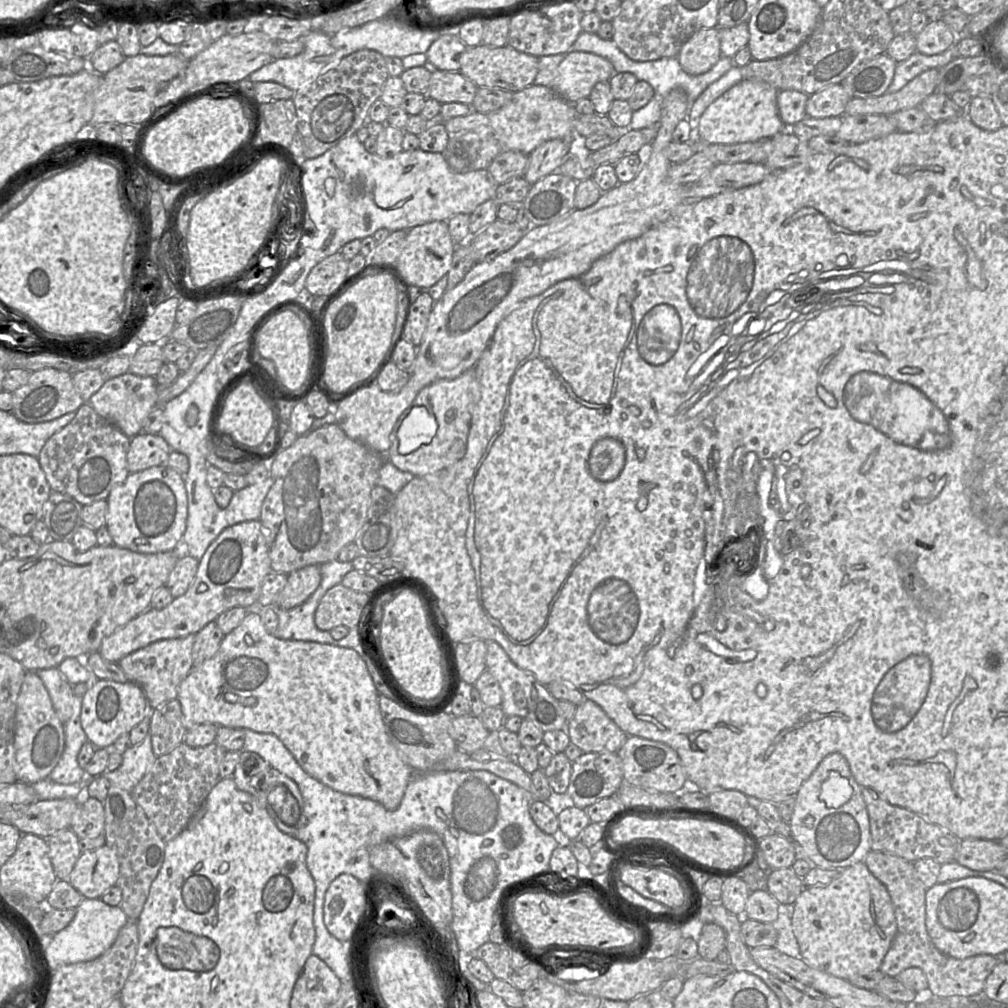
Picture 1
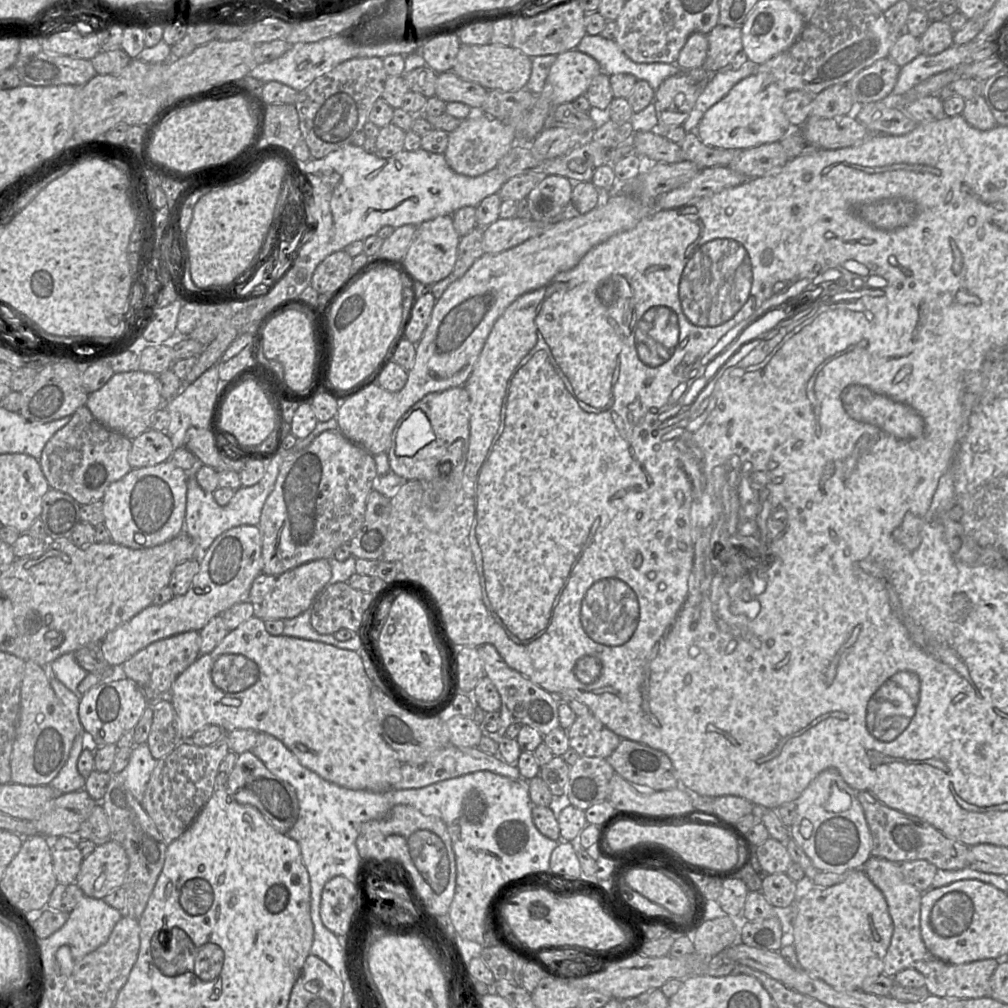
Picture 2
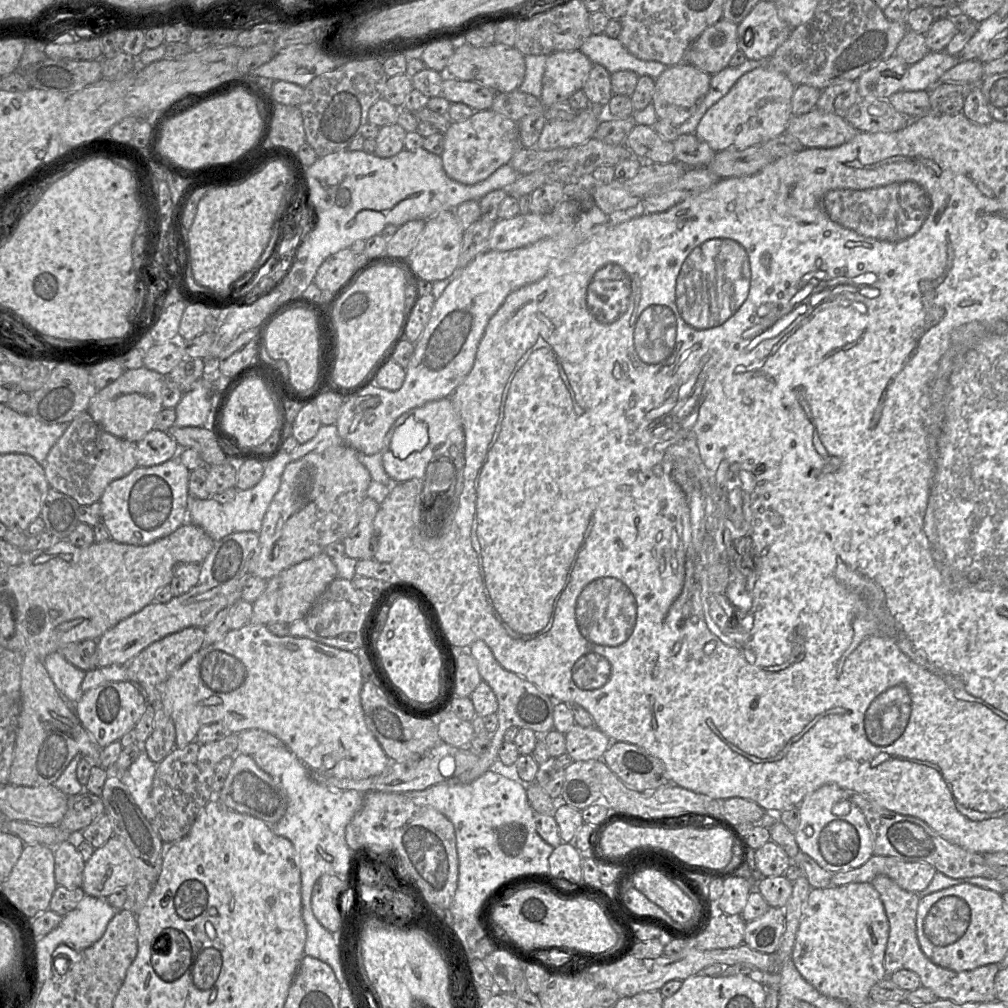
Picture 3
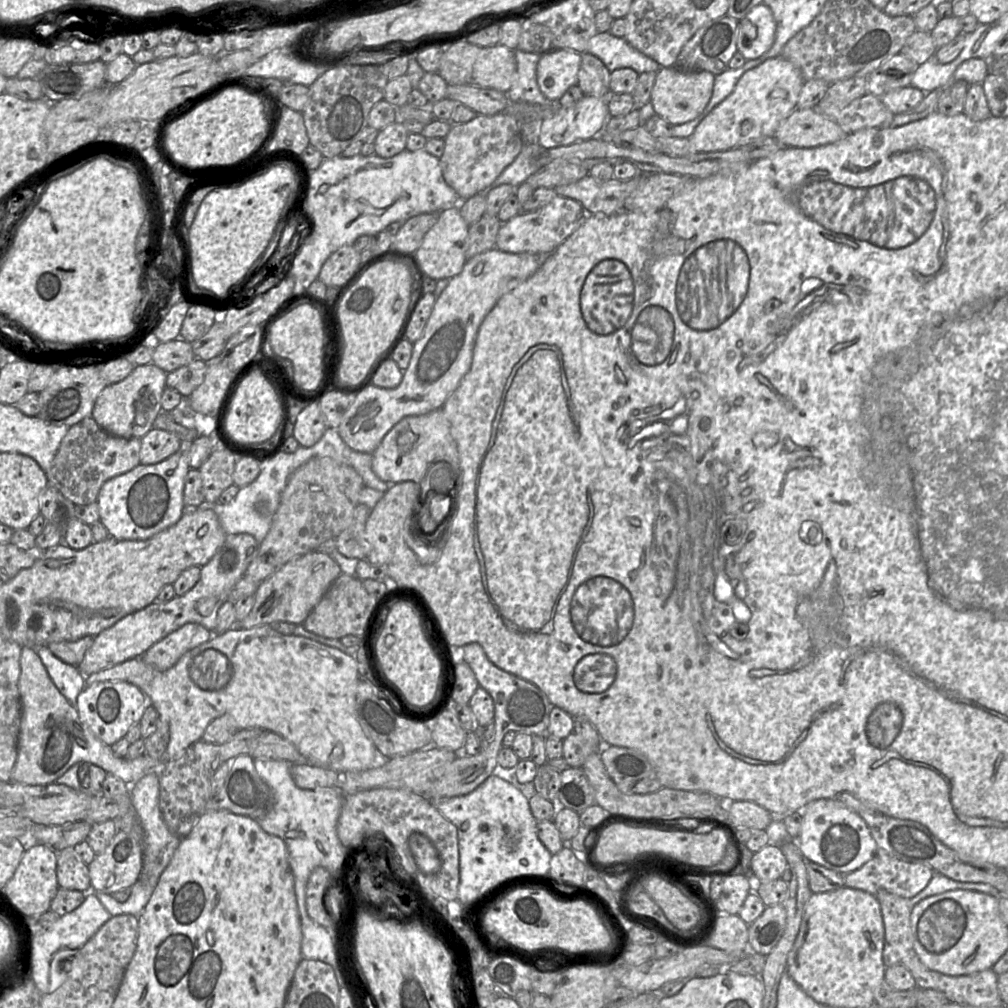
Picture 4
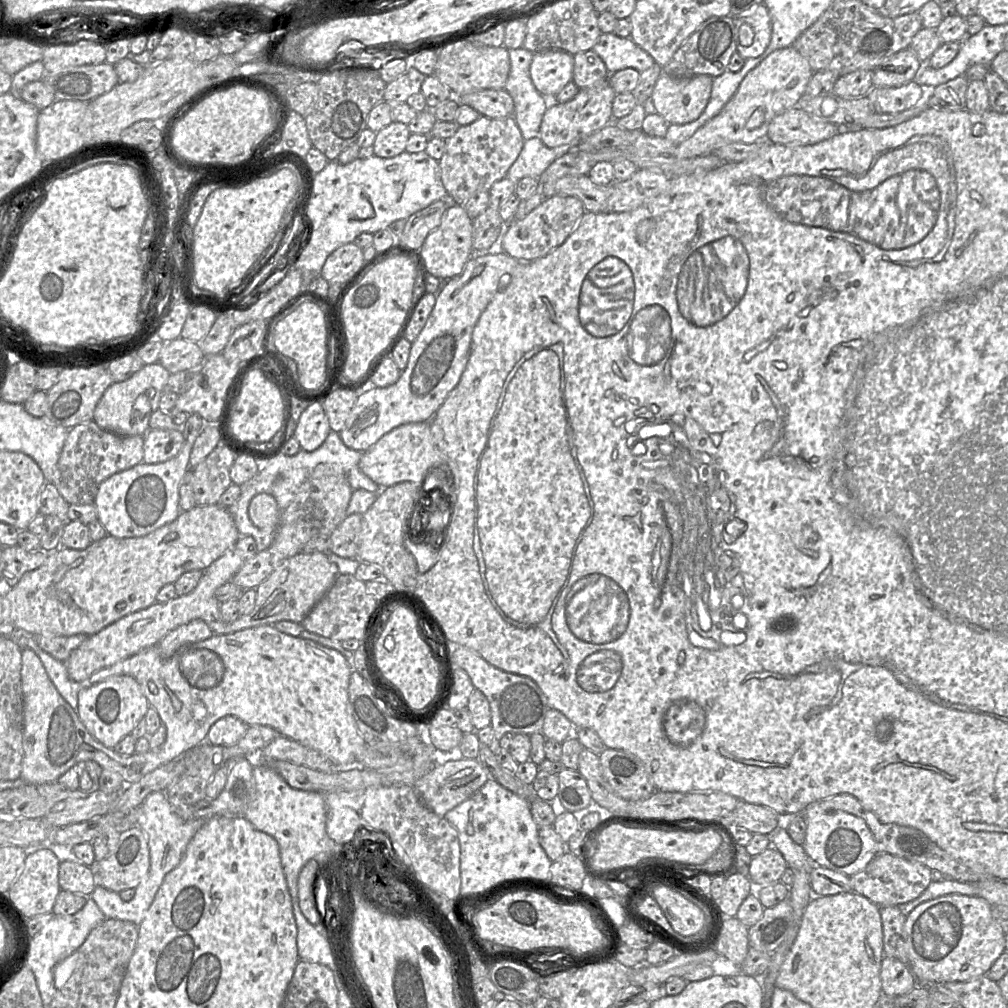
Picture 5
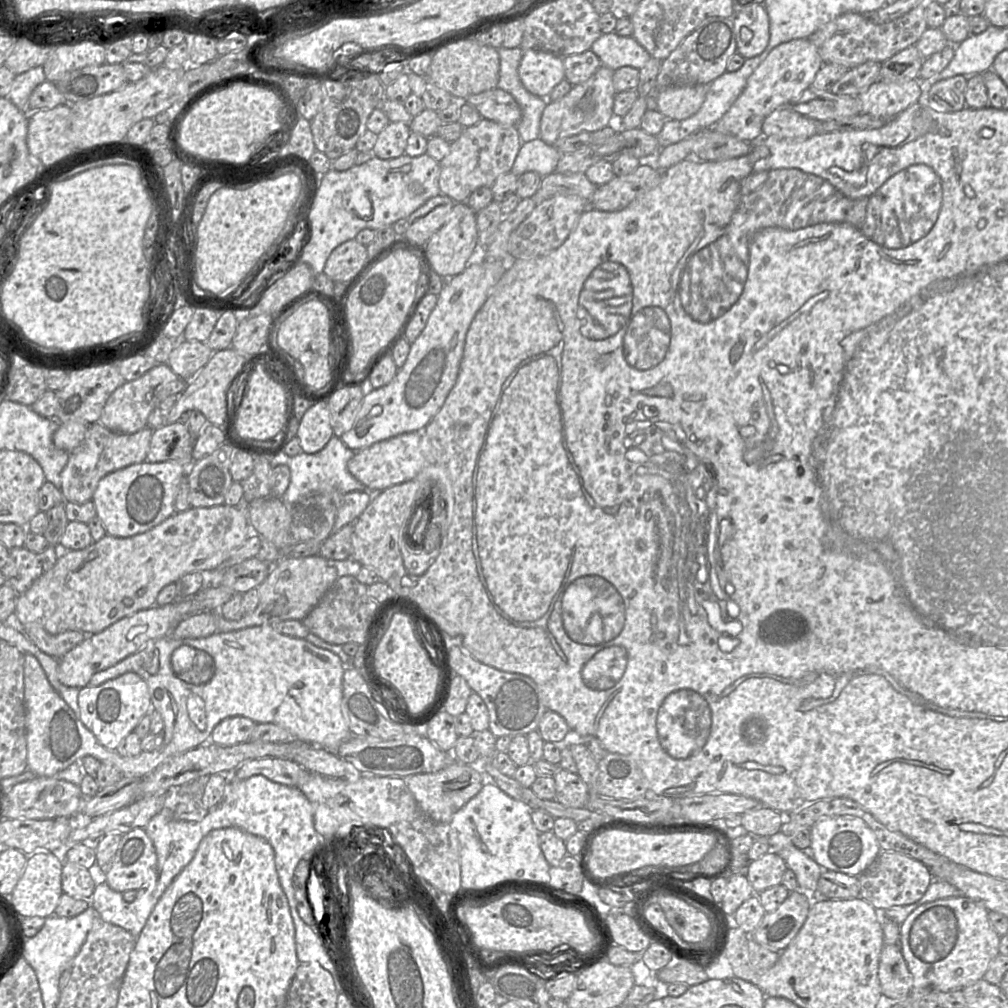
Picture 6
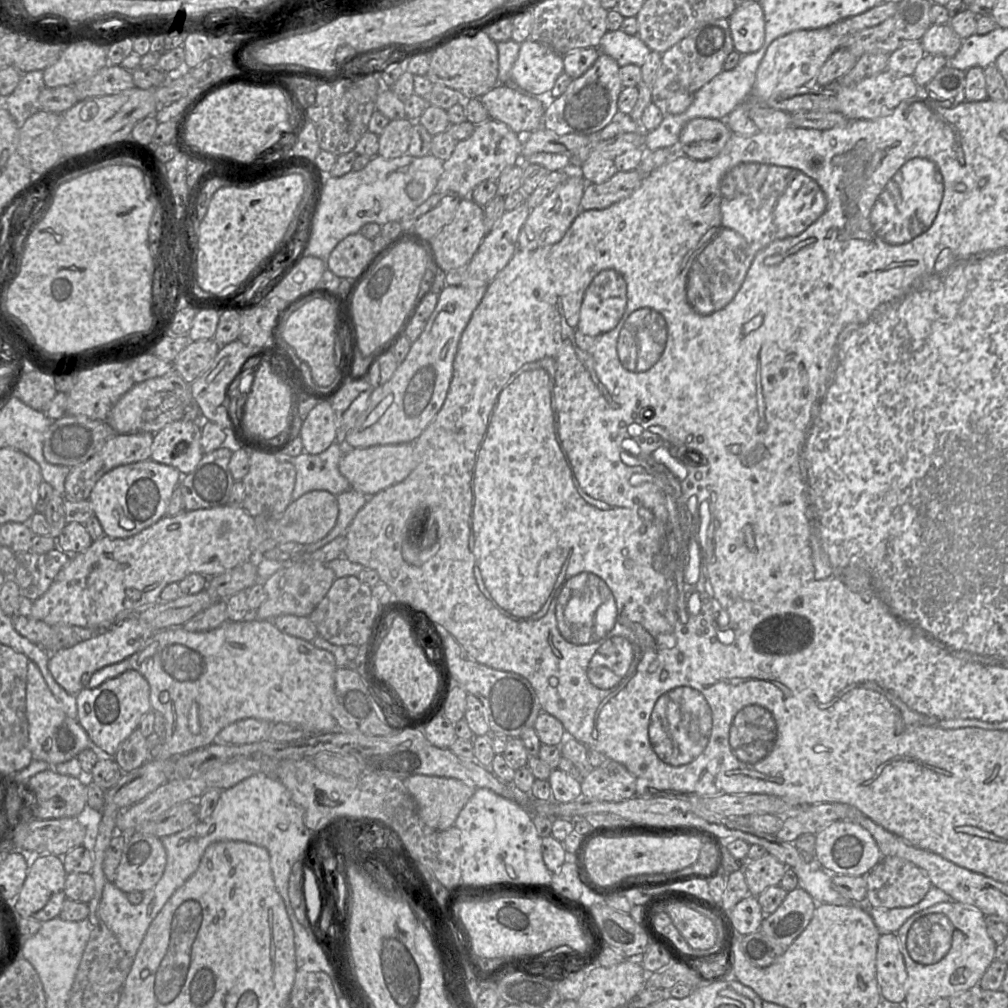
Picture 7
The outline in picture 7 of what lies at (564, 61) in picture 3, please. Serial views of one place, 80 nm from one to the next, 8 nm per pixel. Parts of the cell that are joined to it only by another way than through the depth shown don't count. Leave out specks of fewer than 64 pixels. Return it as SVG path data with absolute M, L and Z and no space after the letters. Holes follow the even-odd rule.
M527 39L520 44L518 56L511 69L511 83L527 94L547 98L558 76L564 72L563 56L550 47Z

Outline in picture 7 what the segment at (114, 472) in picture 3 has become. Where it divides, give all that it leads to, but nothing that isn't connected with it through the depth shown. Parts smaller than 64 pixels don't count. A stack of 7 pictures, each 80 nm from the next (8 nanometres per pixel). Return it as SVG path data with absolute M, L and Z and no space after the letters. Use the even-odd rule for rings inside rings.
M137 431L127 434L115 434L106 440L103 446L85 463L69 467L70 472L65 480L64 499L69 501L85 501L96 482L115 467L134 462L144 461L151 457L151 446L155 433Z

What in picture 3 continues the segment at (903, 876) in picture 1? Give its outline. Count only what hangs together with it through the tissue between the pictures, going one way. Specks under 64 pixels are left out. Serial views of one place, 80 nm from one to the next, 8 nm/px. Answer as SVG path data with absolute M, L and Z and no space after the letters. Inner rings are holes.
M877 875L872 885L879 893L889 922L889 937L884 956L884 968L887 977L902 969L916 973L921 986L930 989L937 999L949 999L958 1004L967 1002L987 1003L996 999L995 976L999 964L988 964L973 970L956 972L934 964L921 950L916 933L917 908L920 901L919 893L902 889L886 875Z

